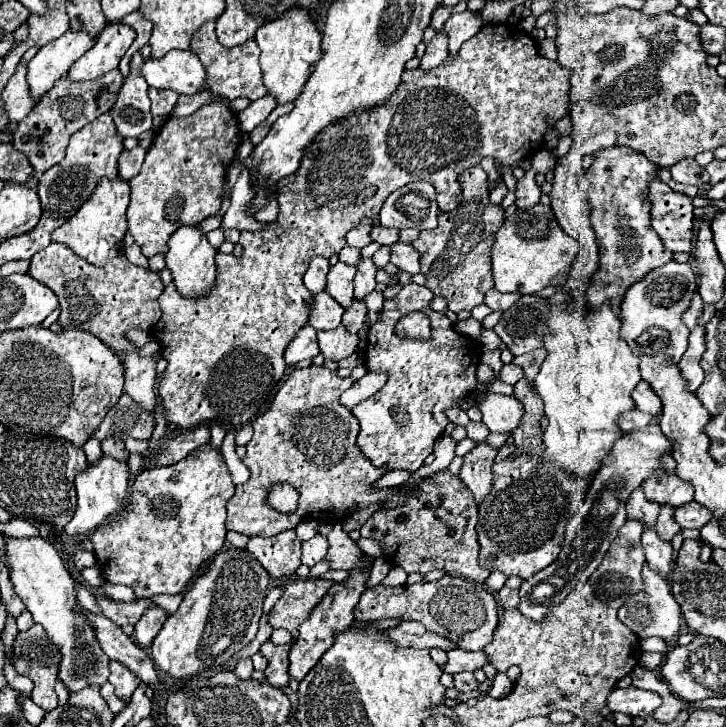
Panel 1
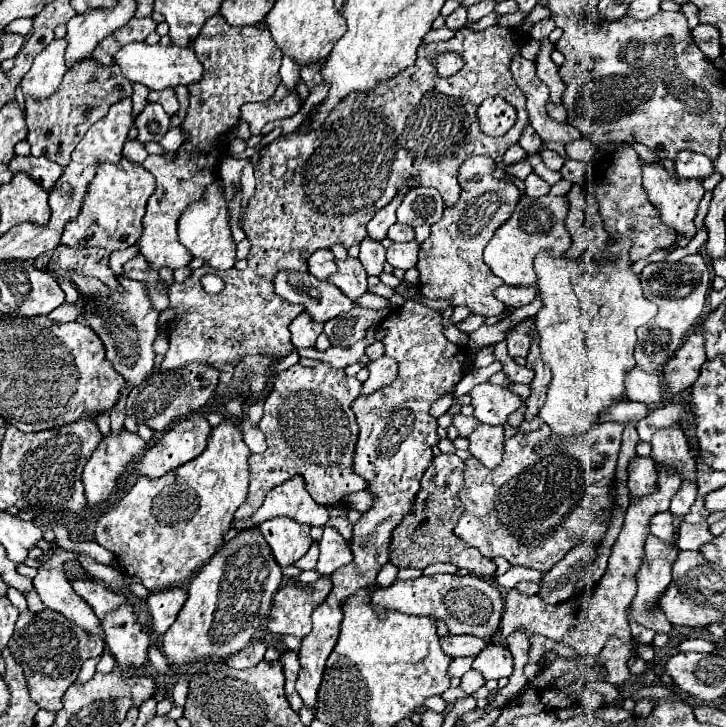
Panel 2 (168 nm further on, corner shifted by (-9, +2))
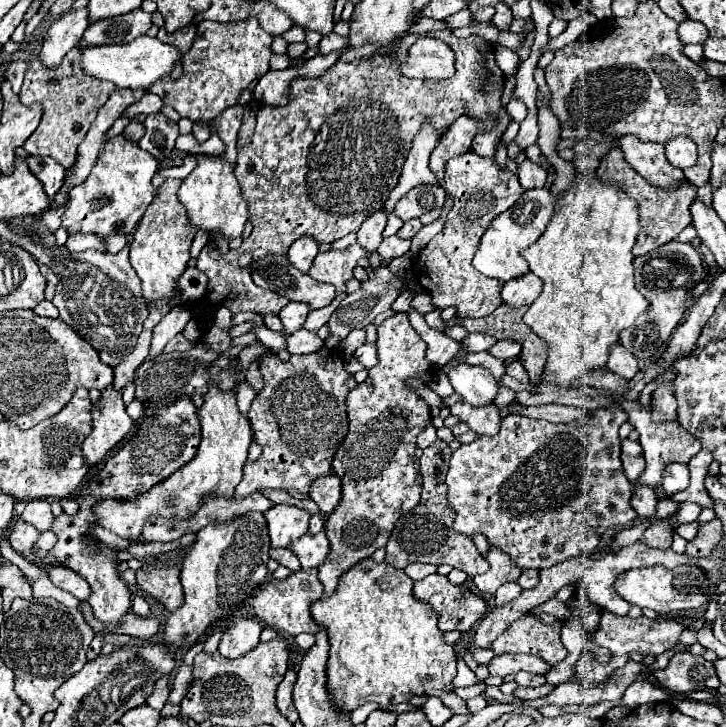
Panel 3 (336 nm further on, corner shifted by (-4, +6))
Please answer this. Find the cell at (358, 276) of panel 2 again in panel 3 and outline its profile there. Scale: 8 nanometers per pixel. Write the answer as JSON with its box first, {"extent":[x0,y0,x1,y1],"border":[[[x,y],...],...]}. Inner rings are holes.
{"extent":[309,244,367,292],"border":[[[353,244],[345,250],[329,250],[329,252],[319,252],[309,276],[319,280],[319,282],[329,282],[337,288],[337,292],[345,292],[345,284],[353,278],[353,268],[357,266],[359,258],[365,258],[367,254],[363,252],[361,246]]]}

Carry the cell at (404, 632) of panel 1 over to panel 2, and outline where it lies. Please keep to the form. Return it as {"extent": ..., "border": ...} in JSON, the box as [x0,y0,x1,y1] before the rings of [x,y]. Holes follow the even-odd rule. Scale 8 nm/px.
{"extent":[440,636,490,658],"border":[[[448,636],[448,638],[440,638],[442,642],[442,650],[448,652],[452,658],[458,656],[478,656],[486,646],[490,646],[490,640],[478,638],[478,636]]]}

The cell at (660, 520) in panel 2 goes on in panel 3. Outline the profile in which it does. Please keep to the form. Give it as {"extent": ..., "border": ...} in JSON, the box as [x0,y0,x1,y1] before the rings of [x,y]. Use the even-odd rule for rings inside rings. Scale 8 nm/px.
{"extent":[631,488,657,518],"border":[[[637,488],[633,498],[631,498],[631,506],[637,512],[639,518],[651,518],[655,516],[655,506],[657,506],[657,494],[651,488]]]}

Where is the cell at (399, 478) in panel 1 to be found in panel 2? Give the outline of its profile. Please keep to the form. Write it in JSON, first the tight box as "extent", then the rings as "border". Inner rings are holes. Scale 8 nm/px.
{"extent":[344,490,372,512],"border":[[[360,490],[356,494],[348,494],[344,498],[344,508],[346,510],[356,510],[356,512],[366,512],[372,506],[372,496],[368,490]]]}

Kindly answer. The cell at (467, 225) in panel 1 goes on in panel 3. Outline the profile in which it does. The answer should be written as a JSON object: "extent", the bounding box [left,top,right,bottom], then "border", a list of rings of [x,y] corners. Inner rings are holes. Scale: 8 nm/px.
{"extent":[411,152,523,318],"border":[[[475,152],[455,156],[447,162],[443,186],[453,196],[453,210],[447,214],[443,230],[417,254],[411,272],[437,308],[455,306],[461,318],[481,318],[503,304],[499,294],[503,282],[479,274],[471,260],[491,220],[511,208],[523,194],[523,188],[513,172],[507,168],[499,170],[493,158],[483,158]]]}

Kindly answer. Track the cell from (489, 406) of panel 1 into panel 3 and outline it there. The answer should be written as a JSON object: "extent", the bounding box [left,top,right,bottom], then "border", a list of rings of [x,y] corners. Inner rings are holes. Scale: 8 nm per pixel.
{"extent":[447,364,499,408],"border":[[[461,364],[455,366],[447,376],[455,392],[475,408],[489,406],[499,394],[499,384],[491,376],[491,372],[481,366]]]}

